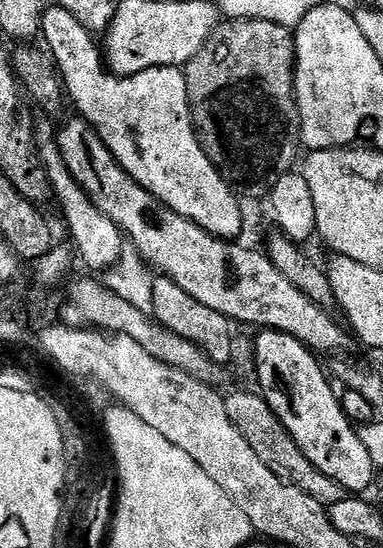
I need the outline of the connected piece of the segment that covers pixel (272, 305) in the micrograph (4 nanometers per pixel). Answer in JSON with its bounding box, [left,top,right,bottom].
[56,116,350,355]

